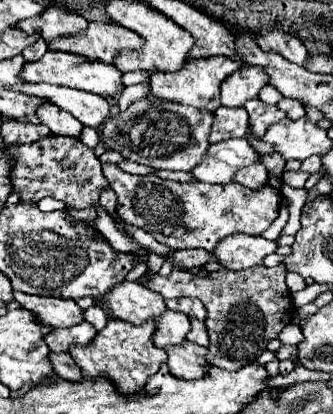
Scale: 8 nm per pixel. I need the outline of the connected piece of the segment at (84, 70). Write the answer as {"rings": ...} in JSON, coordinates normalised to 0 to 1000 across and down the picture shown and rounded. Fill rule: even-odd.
{"rings":[[[138,123],[138,133],[120,147],[78,152],[72,171],[60,176],[60,186],[78,191],[84,200],[168,200],[168,205],[246,215],[246,220],[306,229],[306,234],[342,234],[348,225],[360,225],[372,215],[366,181],[372,176],[336,152],[324,157],[306,147],[270,147],[270,143],[252,143],[246,133],[186,128],[186,123]]]}

